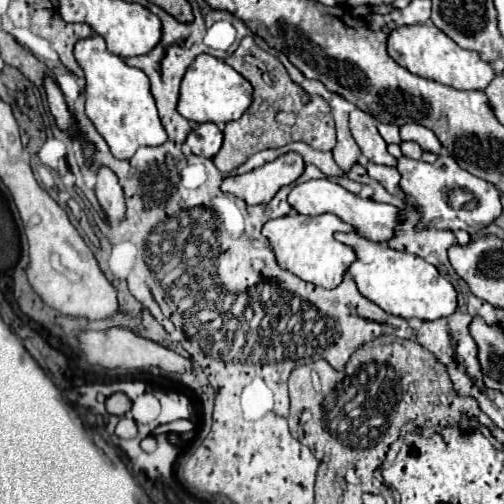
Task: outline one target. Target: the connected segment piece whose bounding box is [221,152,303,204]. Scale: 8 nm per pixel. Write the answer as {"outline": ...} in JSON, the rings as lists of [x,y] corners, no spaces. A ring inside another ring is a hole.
{"outline":[[[287,152],[251,172],[227,176],[221,190],[233,194],[247,204],[267,204],[281,186],[293,184],[303,174],[303,160],[297,152]]]}

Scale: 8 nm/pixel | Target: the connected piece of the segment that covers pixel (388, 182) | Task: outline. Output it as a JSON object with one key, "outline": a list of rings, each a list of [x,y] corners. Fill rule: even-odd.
{"outline":[[[369,162],[367,166],[367,174],[377,180],[379,184],[383,184],[383,188],[389,192],[389,194],[401,194],[399,192],[399,172],[393,168],[393,166],[377,166],[373,162]]]}

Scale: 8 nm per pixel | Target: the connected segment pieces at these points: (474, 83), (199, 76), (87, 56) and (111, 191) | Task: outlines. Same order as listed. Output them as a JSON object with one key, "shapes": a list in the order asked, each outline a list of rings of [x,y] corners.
{"shapes":[[[[405,24],[397,26],[389,32],[387,38],[387,52],[389,56],[409,72],[447,84],[455,90],[485,90],[485,86],[495,78],[491,64],[483,62],[477,52],[469,52],[459,48],[449,36],[445,36],[433,24]]],[[[201,54],[187,68],[181,80],[177,112],[183,118],[193,120],[193,122],[225,124],[225,122],[237,120],[247,110],[247,106],[251,104],[251,92],[253,92],[251,84],[241,74],[237,74],[229,64],[209,54]]],[[[99,34],[77,40],[73,52],[77,64],[85,72],[85,112],[109,144],[111,154],[119,160],[127,160],[141,146],[161,146],[167,140],[167,134],[157,116],[145,72],[127,66],[121,56],[111,54]]],[[[99,168],[97,170],[97,186],[95,186],[97,200],[107,214],[109,220],[123,220],[127,204],[125,204],[125,194],[119,184],[119,178],[109,170],[109,168]]]]}

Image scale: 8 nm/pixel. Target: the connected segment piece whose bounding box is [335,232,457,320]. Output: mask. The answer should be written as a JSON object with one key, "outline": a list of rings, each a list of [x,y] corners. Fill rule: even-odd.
{"outline":[[[337,232],[335,240],[351,246],[357,256],[351,268],[347,268],[347,274],[355,280],[359,292],[367,300],[383,308],[387,314],[401,316],[401,318],[437,320],[455,312],[457,290],[447,278],[443,278],[437,272],[433,264],[425,262],[421,256],[393,250],[385,242],[371,242],[355,232],[349,232],[349,234]]]}

